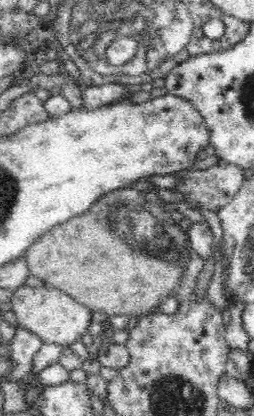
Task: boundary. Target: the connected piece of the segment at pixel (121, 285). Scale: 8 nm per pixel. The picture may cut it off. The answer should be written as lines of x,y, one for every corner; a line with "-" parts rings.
123,188
119,191
111,192
111,194
107,194
107,196
103,196
103,198
100,199
99,202
95,202
93,208
87,210
83,216
69,219
66,223
58,224
51,228
49,232
45,232
41,238
38,238
31,244
24,256
25,259
27,259
30,274
40,278
46,286
52,286
53,288
67,292
68,295
71,295
76,301
79,301
79,304
84,304
95,312
104,312
104,314
108,314
109,318
111,316
120,317
121,315
125,315
134,319
158,311
161,302
165,302
165,300
181,286
181,278
183,278
185,266
187,266
194,257
191,256
192,244
189,240
189,233
183,230
181,221
177,222
177,220
171,216
171,211
165,210
165,206
147,200
147,196
145,196
143,192
138,192
135,188

